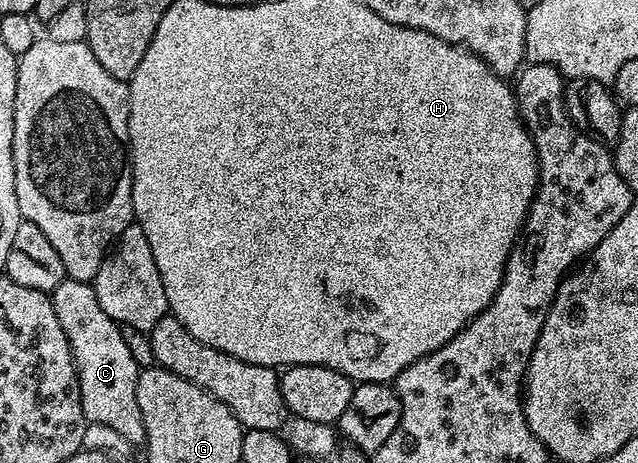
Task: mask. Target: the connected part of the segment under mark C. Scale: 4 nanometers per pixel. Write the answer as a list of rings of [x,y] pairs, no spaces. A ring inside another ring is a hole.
[[[65,278],[50,294],[54,315],[66,334],[70,354],[76,367],[80,383],[82,414],[87,423],[102,422],[118,430],[134,446],[143,445],[144,423],[142,410],[138,410],[136,387],[142,369],[134,362],[126,347],[126,338],[120,333],[121,325],[115,324],[98,303],[95,287],[89,282],[78,282]]]

